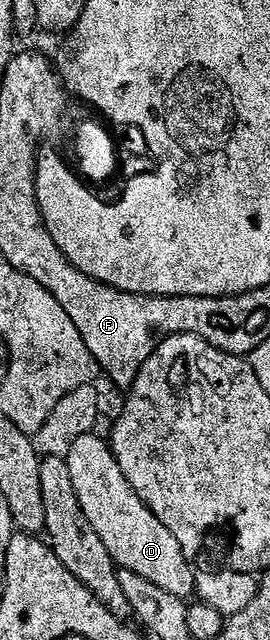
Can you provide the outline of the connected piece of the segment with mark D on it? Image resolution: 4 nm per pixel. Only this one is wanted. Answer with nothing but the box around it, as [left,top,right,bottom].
[65,434,197,598]

